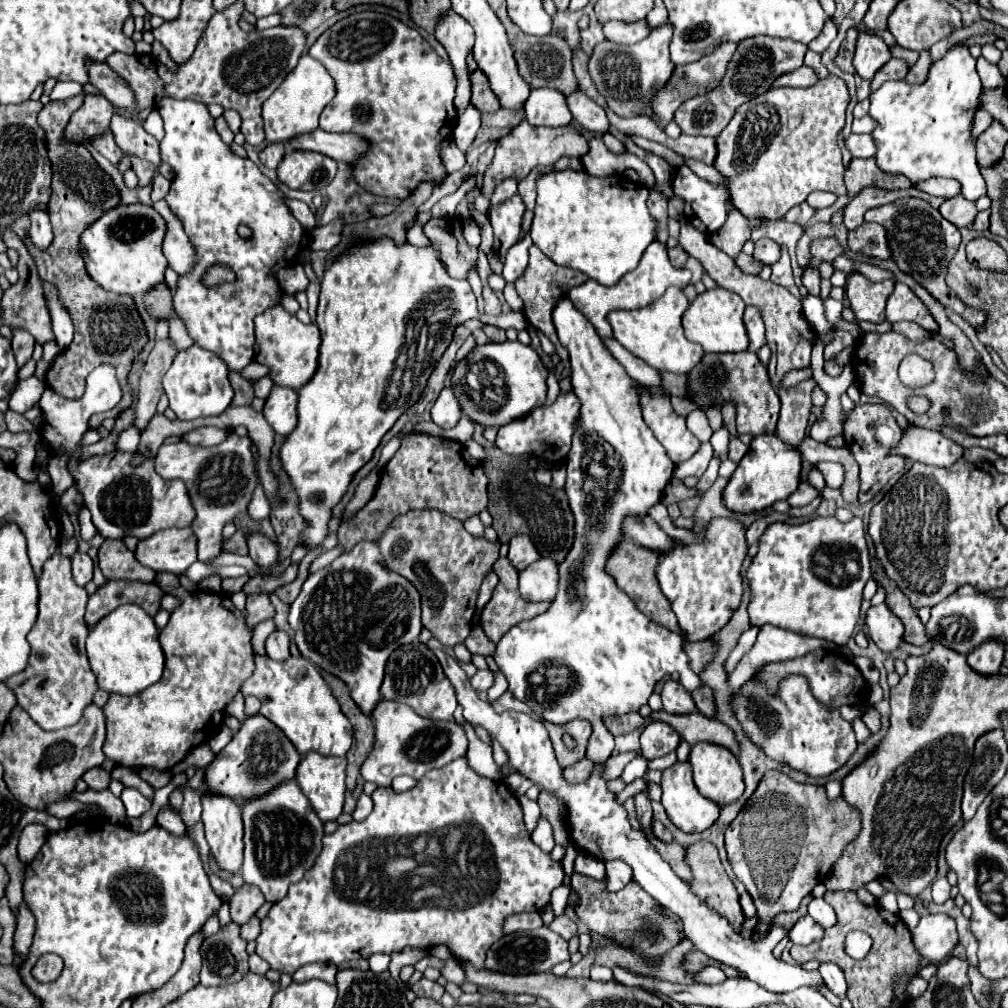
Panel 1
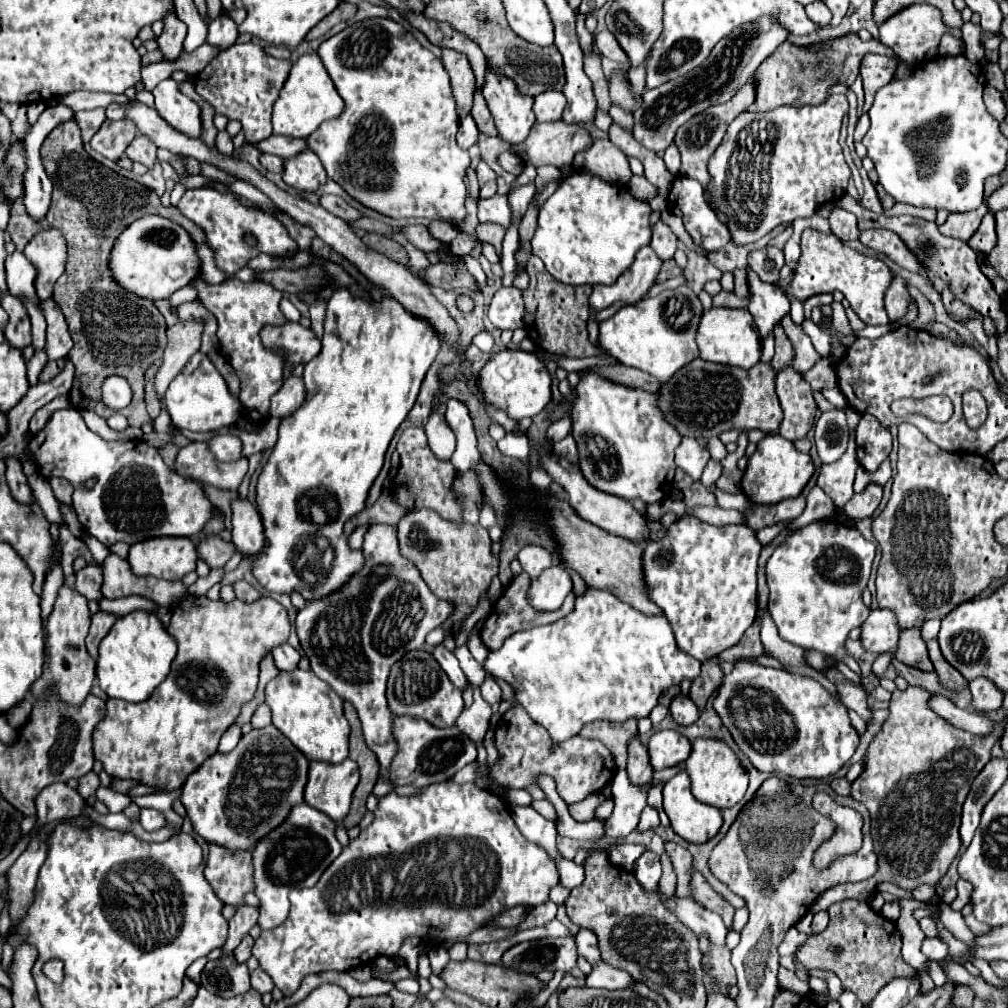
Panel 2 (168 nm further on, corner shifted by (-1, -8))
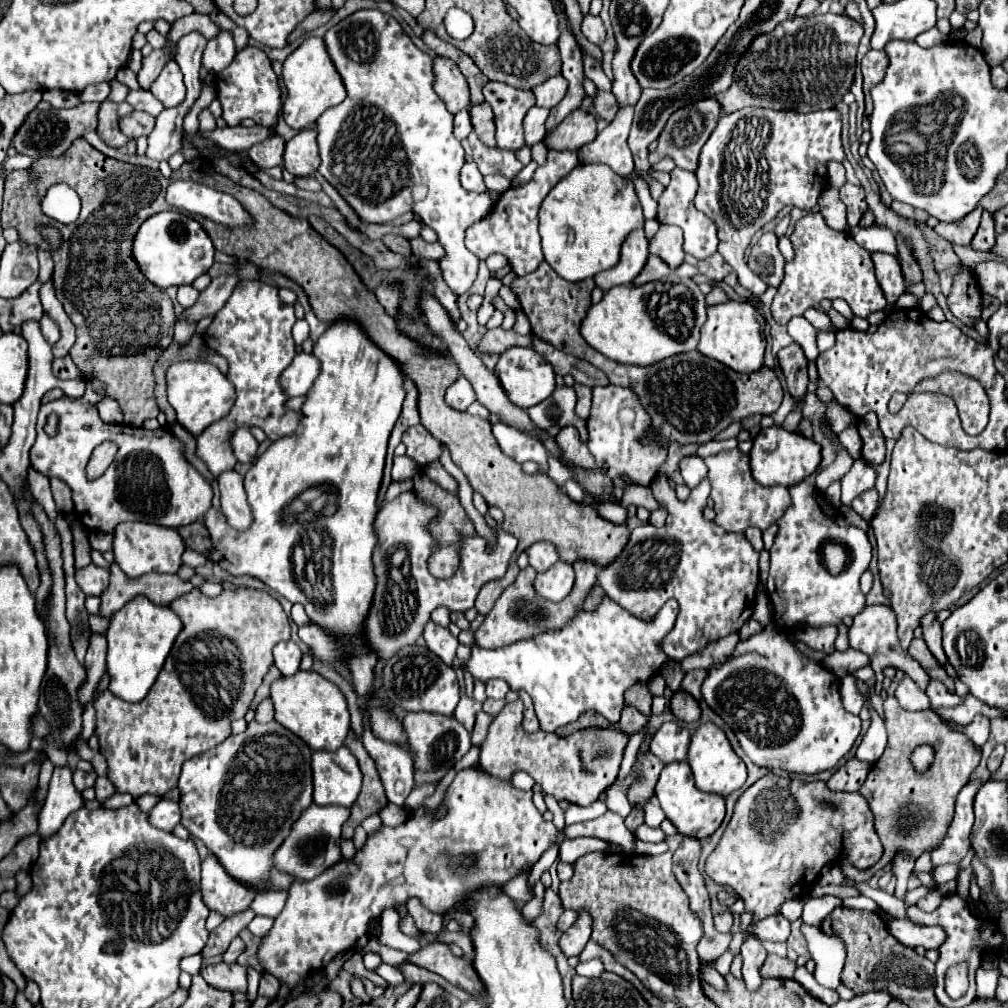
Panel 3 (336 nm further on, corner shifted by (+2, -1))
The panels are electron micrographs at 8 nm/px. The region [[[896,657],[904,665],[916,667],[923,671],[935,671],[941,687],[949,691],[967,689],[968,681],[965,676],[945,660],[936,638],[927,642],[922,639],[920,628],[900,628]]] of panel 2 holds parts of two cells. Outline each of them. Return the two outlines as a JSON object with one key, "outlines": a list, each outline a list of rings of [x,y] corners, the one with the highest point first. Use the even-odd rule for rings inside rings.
{"outlines":[[[[900,628],[898,648],[895,649],[894,657],[910,667],[926,672],[934,670],[920,628]]],[[[933,638],[927,641],[926,647],[929,660],[931,660],[934,671],[937,673],[941,687],[958,692],[967,689],[968,681],[966,677],[961,675],[959,671],[954,670],[954,667],[950,666],[950,663],[945,660],[945,657],[941,654],[937,639]]]]}

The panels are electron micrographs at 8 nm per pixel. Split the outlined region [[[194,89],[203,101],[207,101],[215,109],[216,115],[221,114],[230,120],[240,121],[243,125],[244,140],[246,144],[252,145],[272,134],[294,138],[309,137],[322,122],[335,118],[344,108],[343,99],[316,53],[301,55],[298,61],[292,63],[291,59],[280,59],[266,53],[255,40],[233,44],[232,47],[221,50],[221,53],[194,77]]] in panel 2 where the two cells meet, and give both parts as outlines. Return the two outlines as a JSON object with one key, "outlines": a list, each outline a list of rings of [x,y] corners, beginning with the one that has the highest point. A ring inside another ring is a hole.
{"outlines":[[[[255,40],[233,44],[232,47],[221,50],[221,53],[194,77],[194,89],[203,101],[207,101],[215,109],[216,115],[221,114],[230,120],[240,121],[246,144],[255,145],[272,135],[273,104],[289,78],[292,67],[291,59],[273,57]]],[[[316,53],[304,54],[293,63],[289,78],[285,81],[272,108],[272,134],[294,138],[306,138],[327,119],[341,114],[344,108],[335,84],[327,74],[323,62]]]]}

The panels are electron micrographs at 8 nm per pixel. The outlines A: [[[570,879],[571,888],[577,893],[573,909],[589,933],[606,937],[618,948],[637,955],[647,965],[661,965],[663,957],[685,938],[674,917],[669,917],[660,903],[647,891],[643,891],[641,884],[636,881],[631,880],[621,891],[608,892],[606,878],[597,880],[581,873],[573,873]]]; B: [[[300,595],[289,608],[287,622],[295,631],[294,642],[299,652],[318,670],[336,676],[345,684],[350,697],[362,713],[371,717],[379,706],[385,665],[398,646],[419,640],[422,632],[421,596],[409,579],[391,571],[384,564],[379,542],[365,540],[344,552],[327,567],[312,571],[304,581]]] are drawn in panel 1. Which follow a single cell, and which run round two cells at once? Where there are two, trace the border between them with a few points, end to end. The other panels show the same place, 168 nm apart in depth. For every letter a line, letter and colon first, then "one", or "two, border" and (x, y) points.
A: one
B: one

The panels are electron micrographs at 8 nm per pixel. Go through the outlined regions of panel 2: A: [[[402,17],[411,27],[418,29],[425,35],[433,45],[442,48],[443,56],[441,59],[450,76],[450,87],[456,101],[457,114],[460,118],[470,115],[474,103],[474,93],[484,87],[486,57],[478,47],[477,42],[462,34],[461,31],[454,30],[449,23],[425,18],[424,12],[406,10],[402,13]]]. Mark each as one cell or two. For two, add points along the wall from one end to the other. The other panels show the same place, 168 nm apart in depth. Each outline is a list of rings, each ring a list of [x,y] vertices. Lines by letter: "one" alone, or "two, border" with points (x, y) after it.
A: two, border (442, 48), (448, 47), (458, 50), (468, 59), (473, 72), (475, 90)

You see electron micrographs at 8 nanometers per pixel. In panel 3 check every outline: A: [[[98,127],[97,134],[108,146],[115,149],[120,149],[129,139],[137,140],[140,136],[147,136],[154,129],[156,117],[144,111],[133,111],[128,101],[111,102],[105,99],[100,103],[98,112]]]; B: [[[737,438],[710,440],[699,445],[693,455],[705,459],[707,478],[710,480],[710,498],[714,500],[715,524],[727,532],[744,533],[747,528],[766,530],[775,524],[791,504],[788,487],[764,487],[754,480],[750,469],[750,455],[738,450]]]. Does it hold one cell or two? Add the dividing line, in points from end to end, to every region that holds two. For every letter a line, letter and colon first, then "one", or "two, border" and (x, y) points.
A: two, border (133, 111), (124, 115), (118, 121), (119, 129), (129, 138)
B: two, border (736, 447), (718, 451), (704, 458)

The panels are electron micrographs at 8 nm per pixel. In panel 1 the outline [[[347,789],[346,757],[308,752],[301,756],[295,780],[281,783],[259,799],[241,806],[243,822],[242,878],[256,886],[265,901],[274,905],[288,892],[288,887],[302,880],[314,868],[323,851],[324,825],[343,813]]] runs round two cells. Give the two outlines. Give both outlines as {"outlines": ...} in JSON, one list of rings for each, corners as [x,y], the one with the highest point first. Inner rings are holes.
{"outlines":[[[[315,752],[305,753],[301,756],[300,764],[296,768],[295,780],[322,822],[335,821],[343,813],[347,789],[347,759],[345,756],[334,757]]],[[[296,780],[281,783],[276,790],[242,804],[241,817],[245,846],[242,878],[245,884],[256,886],[265,901],[274,905],[285,897],[289,886],[314,868],[323,851],[325,822],[318,818]]]]}

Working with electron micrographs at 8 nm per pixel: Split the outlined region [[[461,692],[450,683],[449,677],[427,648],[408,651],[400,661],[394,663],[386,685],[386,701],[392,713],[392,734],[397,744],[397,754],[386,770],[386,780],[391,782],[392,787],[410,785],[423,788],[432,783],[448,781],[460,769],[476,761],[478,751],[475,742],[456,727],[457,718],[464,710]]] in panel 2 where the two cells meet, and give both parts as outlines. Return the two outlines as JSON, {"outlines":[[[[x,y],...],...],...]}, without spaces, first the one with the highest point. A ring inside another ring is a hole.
{"outlines":[[[[419,649],[408,651],[400,661],[394,663],[386,685],[386,701],[392,716],[408,716],[427,721],[434,727],[446,728],[456,726],[456,721],[464,710],[462,691],[450,683],[445,671],[441,670],[439,663],[433,658],[431,650]]],[[[392,716],[392,734],[396,740],[397,754],[393,757],[388,770],[386,770],[386,780],[391,782],[392,787],[401,785],[410,785],[414,788],[423,788],[432,783],[440,783],[452,779],[453,776],[463,767],[476,761],[477,748],[475,742],[472,742],[463,731],[454,727],[434,727],[425,720],[408,716]]]]}

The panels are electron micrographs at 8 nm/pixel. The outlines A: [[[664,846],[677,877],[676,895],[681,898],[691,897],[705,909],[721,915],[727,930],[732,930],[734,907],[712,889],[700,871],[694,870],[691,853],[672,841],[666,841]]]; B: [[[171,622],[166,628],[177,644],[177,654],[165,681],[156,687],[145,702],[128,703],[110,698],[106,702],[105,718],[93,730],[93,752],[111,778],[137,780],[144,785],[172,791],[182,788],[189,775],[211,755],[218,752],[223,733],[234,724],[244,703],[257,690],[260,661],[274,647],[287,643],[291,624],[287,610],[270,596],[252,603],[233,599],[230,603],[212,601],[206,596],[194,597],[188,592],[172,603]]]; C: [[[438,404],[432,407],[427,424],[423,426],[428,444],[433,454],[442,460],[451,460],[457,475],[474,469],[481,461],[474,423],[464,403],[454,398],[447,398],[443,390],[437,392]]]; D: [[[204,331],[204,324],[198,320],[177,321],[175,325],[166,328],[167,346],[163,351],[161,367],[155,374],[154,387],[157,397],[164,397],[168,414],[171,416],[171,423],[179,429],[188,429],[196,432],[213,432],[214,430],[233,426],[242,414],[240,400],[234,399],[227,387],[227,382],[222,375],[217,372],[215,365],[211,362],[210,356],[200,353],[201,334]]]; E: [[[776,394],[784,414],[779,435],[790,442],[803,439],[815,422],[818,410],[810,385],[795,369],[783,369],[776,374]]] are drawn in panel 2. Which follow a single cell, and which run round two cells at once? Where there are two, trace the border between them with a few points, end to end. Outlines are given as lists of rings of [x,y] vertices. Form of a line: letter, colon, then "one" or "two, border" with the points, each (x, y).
A: two, border (694, 870), (689, 878), (691, 896)
B: one
C: two, border (448, 398), (445, 401), (443, 416), (455, 439), (454, 451), (449, 457), (450, 459)
D: two, border (197, 349), (170, 380), (164, 396)
E: one

